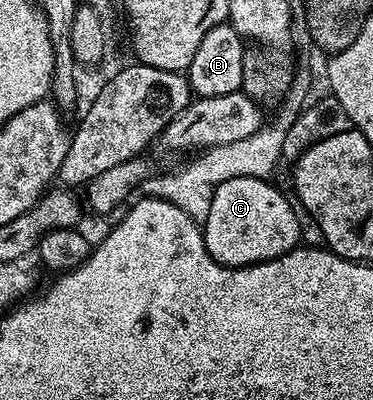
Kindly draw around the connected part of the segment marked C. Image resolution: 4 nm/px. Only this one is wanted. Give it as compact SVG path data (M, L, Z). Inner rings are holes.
M231 177L231 181L223 181L223 185L215 189L215 197L211 197L211 213L207 213L203 221L207 253L211 253L215 261L225 267L249 267L252 263L266 263L286 255L302 242L301 223L297 220L298 208L291 199L289 204L288 197L271 184L269 179Z

